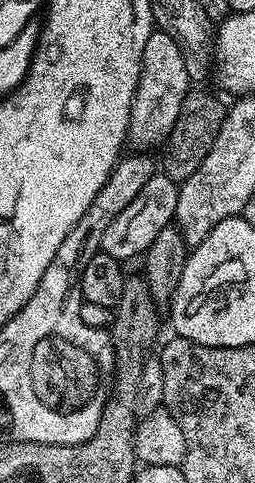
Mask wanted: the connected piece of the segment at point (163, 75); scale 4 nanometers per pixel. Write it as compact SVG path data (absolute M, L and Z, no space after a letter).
M155 29L144 45L142 72L130 106L129 142L134 142L138 149L150 149L146 147L154 147L157 143L165 144L176 125L176 117L180 117L180 105L191 90L192 84L178 40L166 31Z

